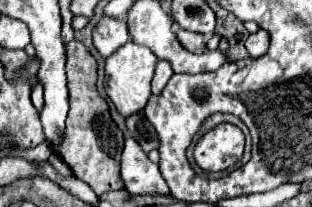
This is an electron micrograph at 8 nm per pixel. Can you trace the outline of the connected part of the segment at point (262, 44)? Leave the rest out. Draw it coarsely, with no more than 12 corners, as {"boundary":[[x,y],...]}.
{"boundary":[[264,29],[246,39],[246,51],[252,59],[268,51],[270,37]]}

